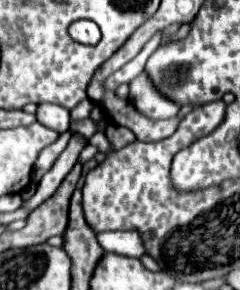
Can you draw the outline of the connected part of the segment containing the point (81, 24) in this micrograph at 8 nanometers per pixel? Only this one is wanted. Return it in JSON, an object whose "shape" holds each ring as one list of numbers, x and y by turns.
{"shape":[[76,21,68,27,68,33,74,41,78,43,88,43,94,45,100,41,100,29,94,21]]}

